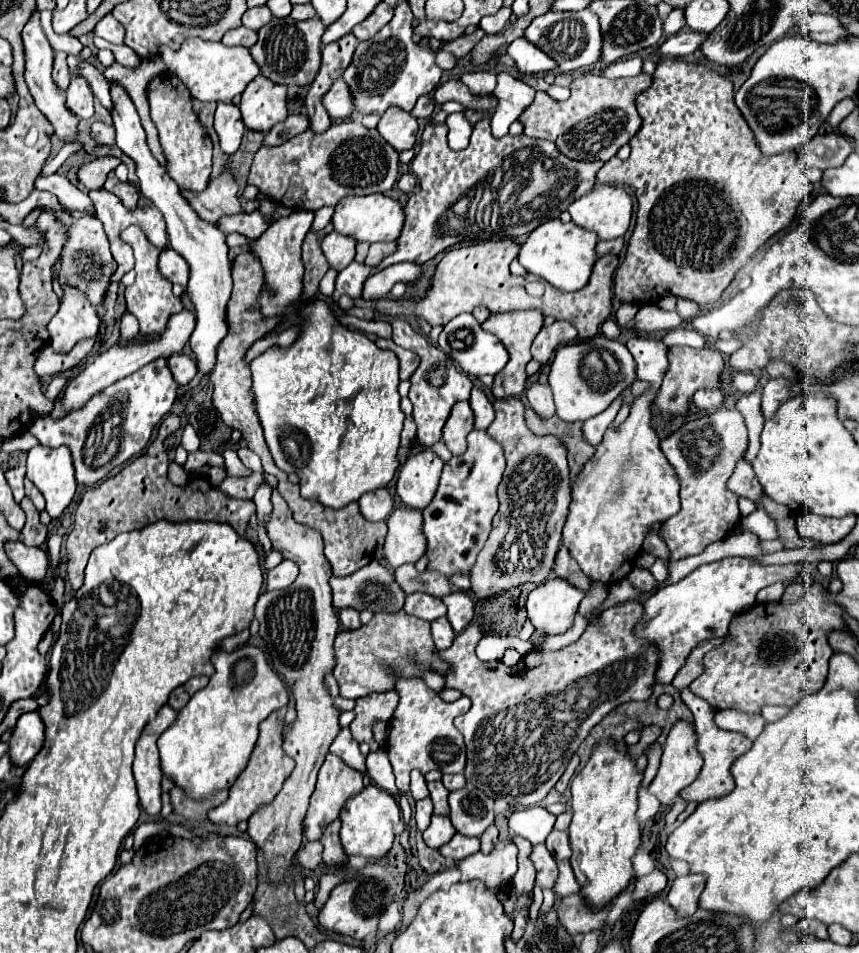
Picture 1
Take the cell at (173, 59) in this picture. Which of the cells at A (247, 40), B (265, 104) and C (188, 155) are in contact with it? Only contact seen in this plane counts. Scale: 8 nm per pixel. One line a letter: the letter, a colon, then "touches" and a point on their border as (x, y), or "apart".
A: touches (234, 45)
B: touches (249, 83)
C: touches (182, 83)

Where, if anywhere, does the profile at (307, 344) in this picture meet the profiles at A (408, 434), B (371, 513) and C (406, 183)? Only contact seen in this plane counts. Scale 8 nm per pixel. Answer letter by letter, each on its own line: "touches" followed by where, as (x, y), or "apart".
A: touches (401, 431)
B: touches (371, 491)
C: apart

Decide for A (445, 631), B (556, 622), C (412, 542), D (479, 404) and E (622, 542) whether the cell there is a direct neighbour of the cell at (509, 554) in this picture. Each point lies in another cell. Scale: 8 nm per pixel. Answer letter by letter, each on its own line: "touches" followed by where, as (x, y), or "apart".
A: apart
B: touches (545, 581)
C: apart
D: touches (494, 416)
E: touches (567, 513)

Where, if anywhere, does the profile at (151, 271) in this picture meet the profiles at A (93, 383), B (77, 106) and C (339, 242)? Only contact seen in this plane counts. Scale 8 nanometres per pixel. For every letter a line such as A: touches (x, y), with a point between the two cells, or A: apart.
A: touches (164, 326)
B: apart
C: apart

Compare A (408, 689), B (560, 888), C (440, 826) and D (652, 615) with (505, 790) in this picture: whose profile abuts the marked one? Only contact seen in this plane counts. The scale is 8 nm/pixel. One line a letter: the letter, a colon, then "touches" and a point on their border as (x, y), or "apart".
A: touches (460, 731)
B: apart
C: apart
D: touches (650, 641)

